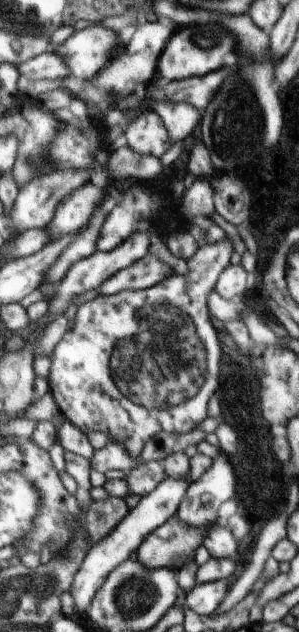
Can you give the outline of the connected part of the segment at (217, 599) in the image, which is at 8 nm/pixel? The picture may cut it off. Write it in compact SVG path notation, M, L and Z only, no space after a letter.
M224 580L198 584L186 594L184 604L198 614L213 614L228 593Z

